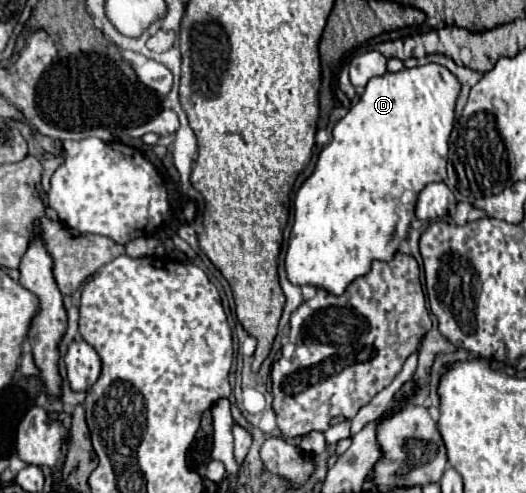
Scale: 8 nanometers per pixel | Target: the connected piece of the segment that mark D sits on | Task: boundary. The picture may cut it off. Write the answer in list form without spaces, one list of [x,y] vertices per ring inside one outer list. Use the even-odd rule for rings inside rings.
[[[428,63],[422,67],[412,67],[412,69],[402,69],[396,73],[384,73],[378,77],[372,77],[360,97],[360,101],[346,113],[346,117],[342,117],[332,131],[332,141],[322,149],[322,153],[318,155],[316,161],[316,169],[314,173],[304,181],[304,185],[298,189],[296,199],[294,199],[294,227],[290,233],[290,241],[288,241],[288,253],[286,253],[286,273],[288,279],[294,281],[294,285],[304,285],[304,283],[312,283],[316,287],[326,289],[328,293],[344,293],[346,285],[350,285],[356,277],[366,275],[370,271],[370,265],[374,259],[380,261],[390,261],[394,257],[394,253],[400,247],[400,241],[406,237],[410,221],[414,219],[414,201],[418,199],[418,193],[434,181],[444,181],[446,179],[446,161],[448,161],[448,139],[450,139],[450,131],[454,127],[454,105],[456,99],[460,95],[460,81],[458,77],[444,65],[440,63]]]

